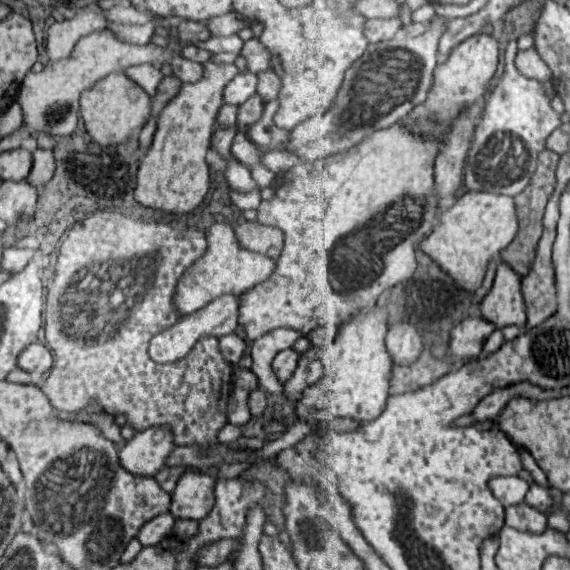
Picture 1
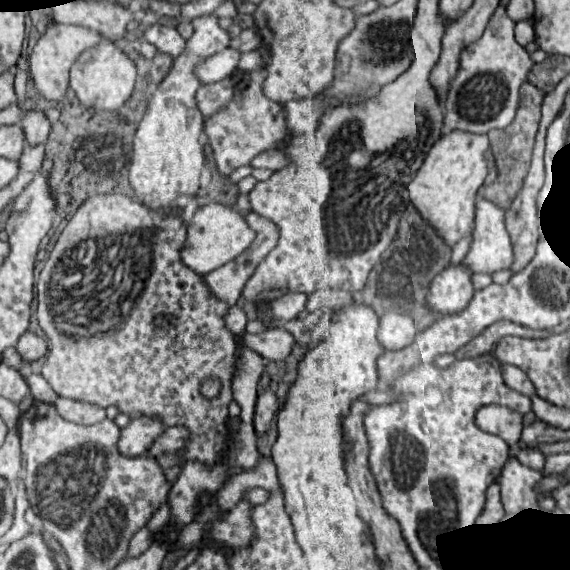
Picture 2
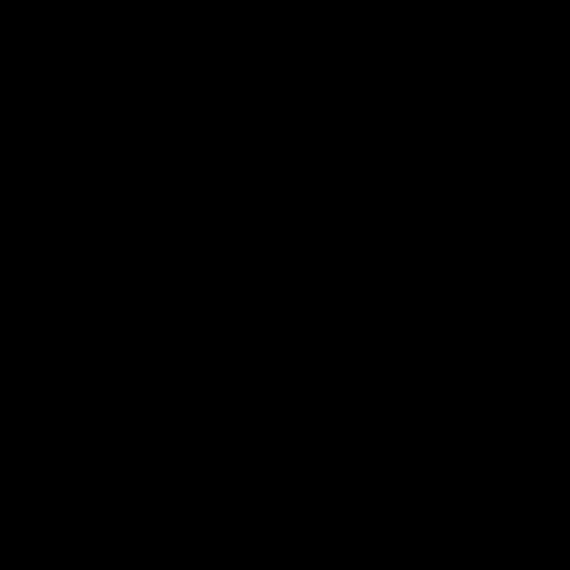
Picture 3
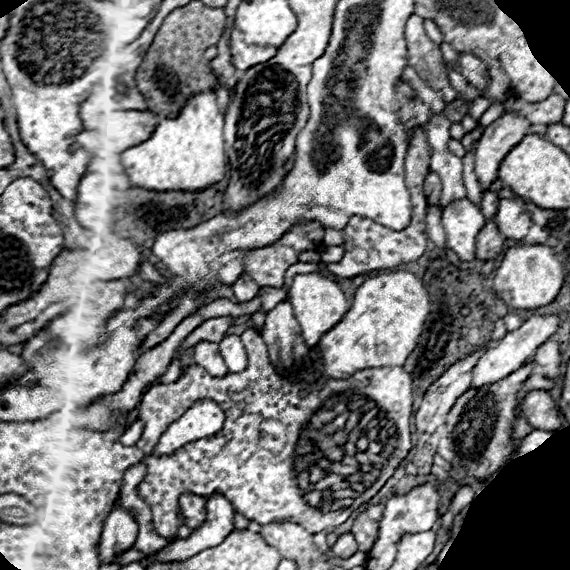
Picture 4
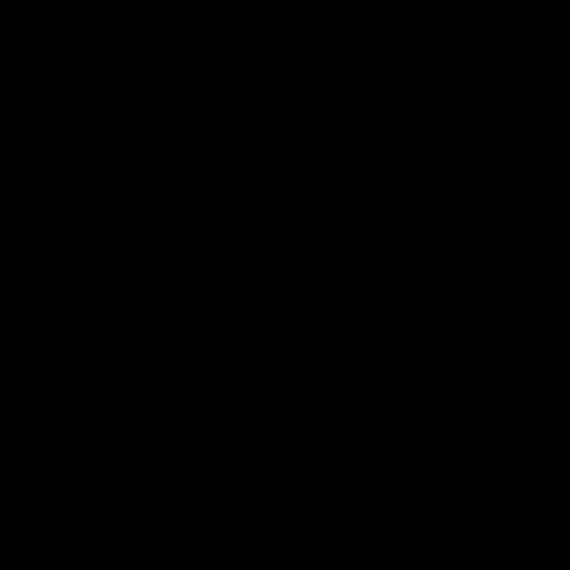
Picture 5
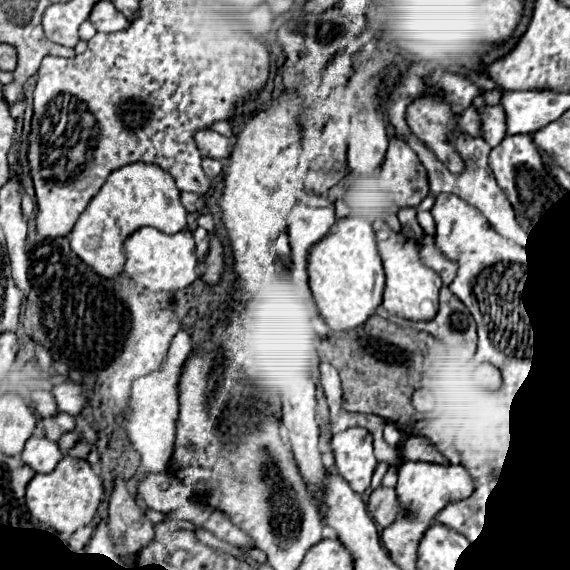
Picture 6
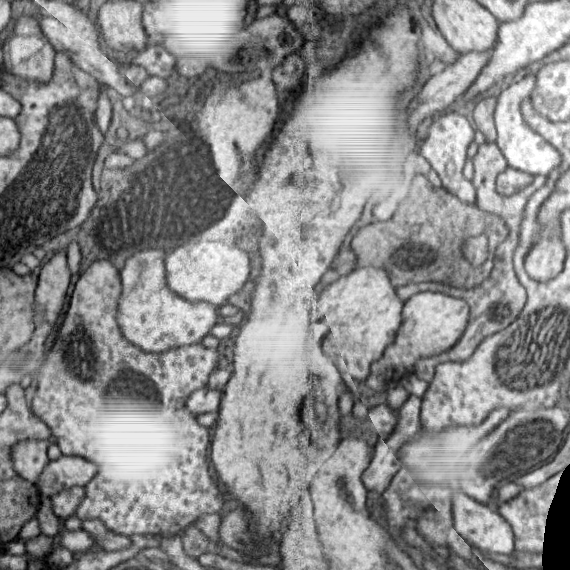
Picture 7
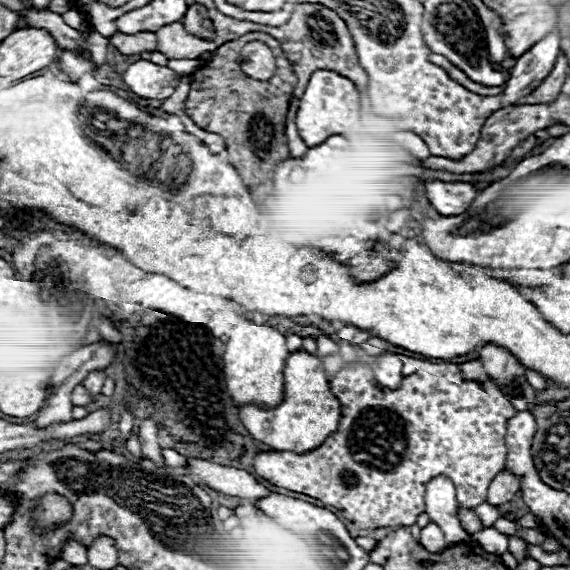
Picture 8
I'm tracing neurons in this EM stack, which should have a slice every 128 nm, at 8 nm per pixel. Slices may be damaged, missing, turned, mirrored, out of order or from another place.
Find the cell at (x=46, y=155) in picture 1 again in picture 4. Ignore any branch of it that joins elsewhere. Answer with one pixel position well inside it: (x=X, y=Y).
(x=546, y=356)

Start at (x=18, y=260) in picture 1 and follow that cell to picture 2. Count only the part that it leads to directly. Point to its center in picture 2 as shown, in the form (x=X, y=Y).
(x=0, y=250)

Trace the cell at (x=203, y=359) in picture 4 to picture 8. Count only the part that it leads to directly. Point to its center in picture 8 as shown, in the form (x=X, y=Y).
(x=389, y=368)

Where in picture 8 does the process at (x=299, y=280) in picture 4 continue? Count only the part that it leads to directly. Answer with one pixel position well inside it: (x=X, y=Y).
(x=253, y=364)

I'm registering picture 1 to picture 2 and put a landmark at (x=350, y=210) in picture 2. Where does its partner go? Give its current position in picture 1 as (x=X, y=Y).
(x=356, y=242)

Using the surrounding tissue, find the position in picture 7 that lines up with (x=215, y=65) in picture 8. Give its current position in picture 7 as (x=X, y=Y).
(x=464, y=207)

